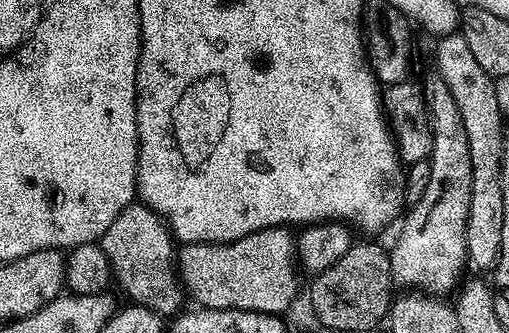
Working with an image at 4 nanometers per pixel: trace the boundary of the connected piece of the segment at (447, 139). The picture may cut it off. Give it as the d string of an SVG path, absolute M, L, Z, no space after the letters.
M431 71L421 79L420 86L432 135L430 174L418 202L411 209L409 206L401 218L402 234L394 249L389 250L390 270L399 286L446 295L459 284L462 264L465 266L468 261L466 224L472 203L472 151L468 151L468 131L464 131L460 107L456 107L456 99L452 99L452 91L448 91L448 83L444 83L441 73Z

